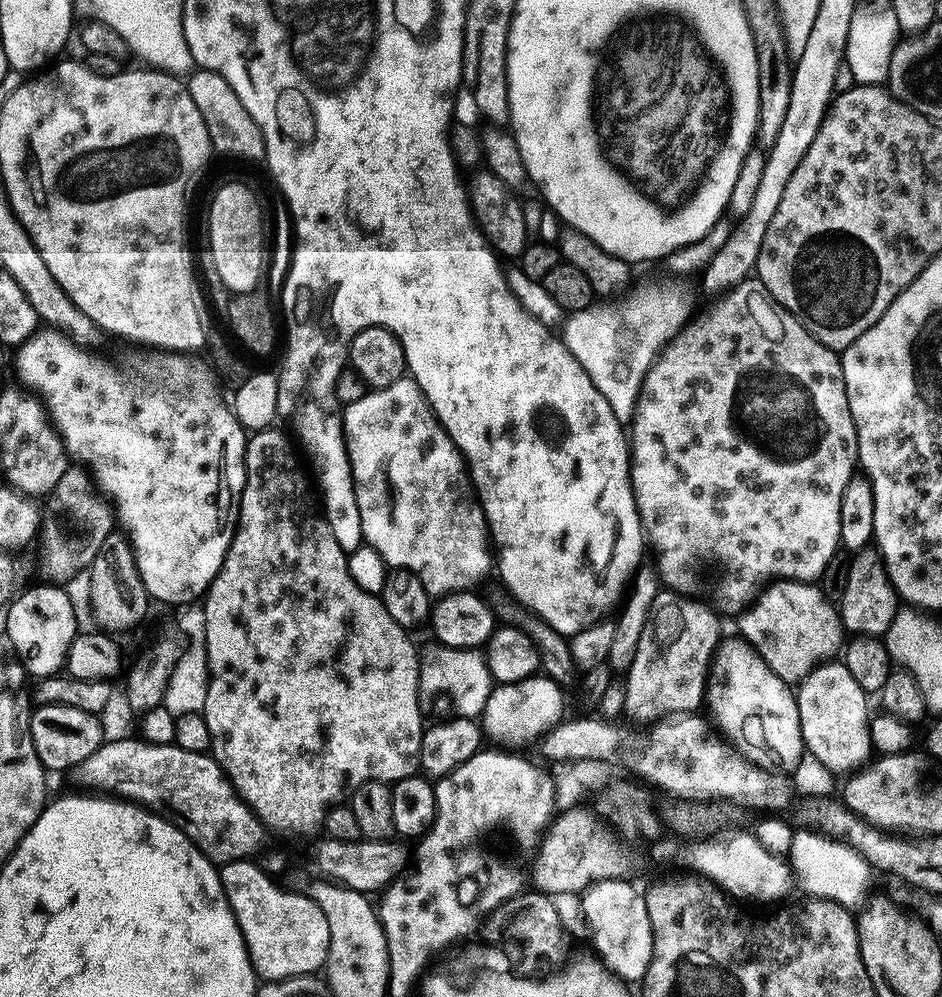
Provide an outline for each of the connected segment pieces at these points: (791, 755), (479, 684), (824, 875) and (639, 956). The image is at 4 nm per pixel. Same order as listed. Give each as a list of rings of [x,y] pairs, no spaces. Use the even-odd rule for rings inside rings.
[[[743,638],[735,639],[725,639],[712,662],[710,691],[706,696],[707,707],[712,707],[711,719],[714,724],[716,719],[715,727],[725,732],[723,735],[749,764],[761,770],[781,768],[792,774],[806,755],[793,689],[770,670],[753,645]]]
[[[470,648],[423,649],[420,662],[420,694],[425,701],[436,700],[441,696],[448,700],[455,715],[460,718],[476,718],[481,715],[493,690],[493,679],[488,672],[485,657],[479,651]]]
[[[800,830],[793,835],[790,868],[794,873],[795,883],[801,884],[807,895],[833,900],[849,910],[865,903],[864,894],[874,875],[863,856],[848,844],[841,844],[839,840],[831,840],[829,836],[822,836],[811,830]]]
[[[625,879],[600,880],[588,886],[581,897],[585,921],[594,927],[594,940],[601,961],[621,979],[641,981],[654,956],[655,936],[644,895]]]

